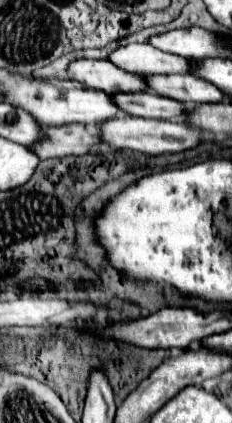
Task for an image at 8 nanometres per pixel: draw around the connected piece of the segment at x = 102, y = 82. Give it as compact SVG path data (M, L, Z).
M78 59L70 63L68 77L76 79L92 89L104 89L106 93L136 93L148 91L148 81L144 73L124 71L110 61L88 61Z

